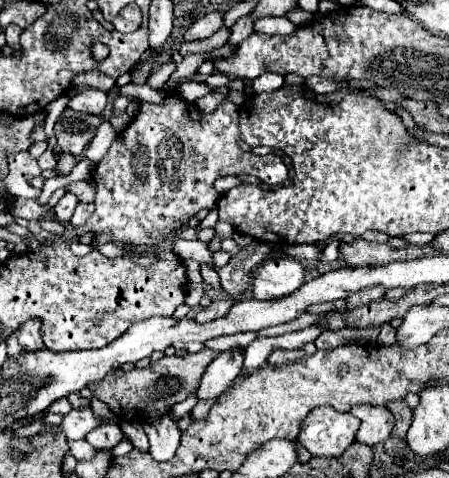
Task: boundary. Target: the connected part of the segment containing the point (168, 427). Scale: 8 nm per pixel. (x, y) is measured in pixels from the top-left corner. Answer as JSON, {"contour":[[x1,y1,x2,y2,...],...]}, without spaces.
{"contour":[[170,414,150,418,144,426,150,444,149,453,158,462,172,459,180,444,180,430]]}

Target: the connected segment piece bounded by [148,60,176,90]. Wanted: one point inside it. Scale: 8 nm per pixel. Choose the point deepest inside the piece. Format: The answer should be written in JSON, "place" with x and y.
{"place":[159,77]}

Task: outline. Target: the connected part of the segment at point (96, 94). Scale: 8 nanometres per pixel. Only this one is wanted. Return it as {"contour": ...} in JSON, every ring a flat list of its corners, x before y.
{"contour":[[92,88,74,94,70,98,70,102,68,102,68,106,72,110,86,112,86,114,94,114,94,116,102,114,104,108,106,108,106,104,108,104,108,96,104,92,100,92,100,90,92,90]]}

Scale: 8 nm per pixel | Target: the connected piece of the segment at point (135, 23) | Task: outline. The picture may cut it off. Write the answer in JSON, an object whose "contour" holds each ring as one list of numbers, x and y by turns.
{"contour":[[132,3,125,6,118,16,113,20,114,28,122,33,131,33,140,26,142,22,142,12,140,8]]}

